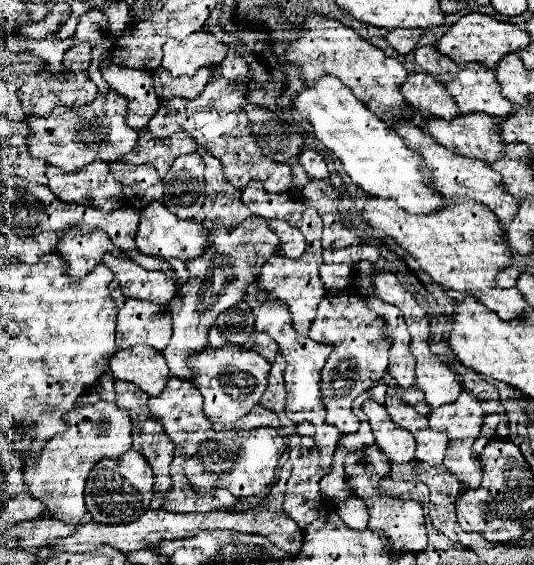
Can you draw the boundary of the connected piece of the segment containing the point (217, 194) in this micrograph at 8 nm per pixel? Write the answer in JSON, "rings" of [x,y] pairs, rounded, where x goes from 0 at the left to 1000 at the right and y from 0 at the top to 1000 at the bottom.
{"rings":[[[380,260],[369,264],[384,285],[384,384],[418,402],[436,402],[463,388],[470,373],[455,363],[448,335],[440,335],[418,310],[414,285],[406,285]]]}

